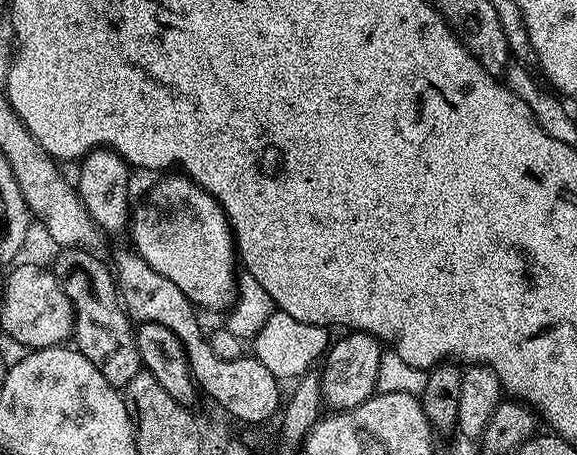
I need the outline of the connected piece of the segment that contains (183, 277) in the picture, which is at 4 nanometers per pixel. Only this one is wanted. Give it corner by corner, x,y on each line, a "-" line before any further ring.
166,176
158,180
150,188
150,197
146,204
133,209
132,219
128,225
128,236
131,236
132,247
139,256
145,258
148,266
156,270
156,274
164,274
168,282
176,282
180,290
199,309
222,308
229,309
238,294
238,276
234,272
236,268
236,249
234,246
234,234
230,230
230,220
223,210
208,193
194,183
189,176

